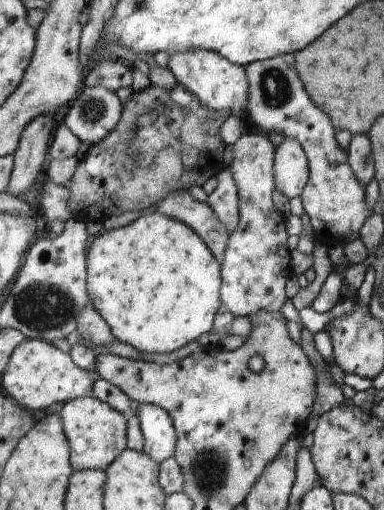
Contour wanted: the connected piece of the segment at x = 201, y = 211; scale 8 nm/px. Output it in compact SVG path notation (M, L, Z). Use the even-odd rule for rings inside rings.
M175 190L166 201L157 203L157 211L189 226L205 242L215 260L223 260L229 232L206 202L194 200L187 190Z

